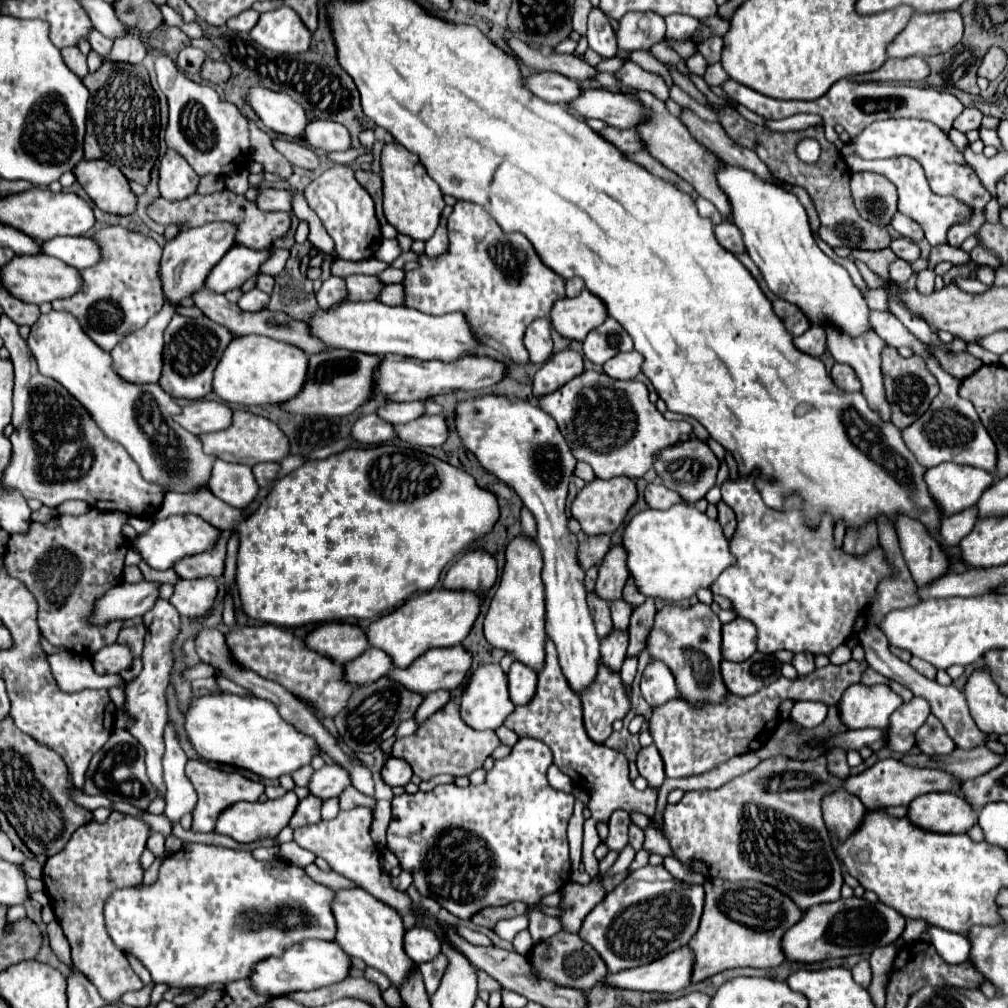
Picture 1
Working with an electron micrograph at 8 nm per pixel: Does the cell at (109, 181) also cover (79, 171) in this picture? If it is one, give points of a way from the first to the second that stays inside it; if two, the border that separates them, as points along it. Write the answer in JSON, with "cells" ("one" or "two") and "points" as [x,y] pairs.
{"cells":"one","points":[[95,173]]}

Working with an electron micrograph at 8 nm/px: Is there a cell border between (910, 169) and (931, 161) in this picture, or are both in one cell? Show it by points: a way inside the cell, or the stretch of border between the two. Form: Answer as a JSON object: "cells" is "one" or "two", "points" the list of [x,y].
{"cells":"two","points":[[858,156],[864,160],[910,156],[910,158],[917,160],[921,164],[928,184],[934,194],[954,197],[966,204]]}

